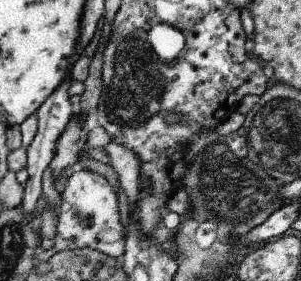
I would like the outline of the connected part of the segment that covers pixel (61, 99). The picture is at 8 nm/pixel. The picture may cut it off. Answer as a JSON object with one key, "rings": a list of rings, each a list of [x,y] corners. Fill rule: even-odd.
{"rings":[[[70,65],[68,69],[65,80],[50,93],[49,97],[46,98],[42,102],[42,105],[34,112],[34,114],[37,115],[37,130],[32,141],[30,141],[30,144],[25,149],[27,153],[27,162],[25,163],[27,182],[22,189],[22,199],[20,200],[20,207],[24,215],[34,213],[37,199],[42,195],[40,185],[42,171],[48,167],[51,159],[54,157],[56,142],[73,117],[72,104],[70,104],[68,101],[69,97],[66,95],[66,90],[71,82],[69,77],[71,67],[72,65]]]}

